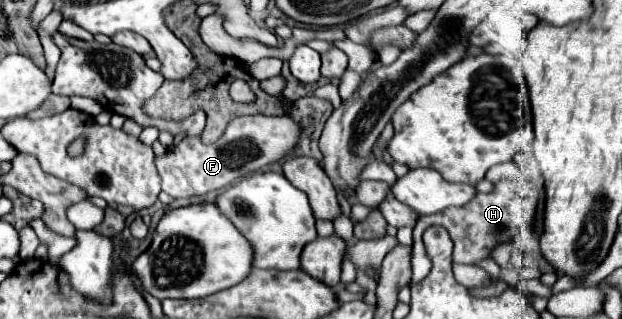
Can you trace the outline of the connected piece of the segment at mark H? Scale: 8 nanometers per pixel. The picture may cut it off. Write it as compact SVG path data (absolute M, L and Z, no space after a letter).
M501 180L495 184L493 192L489 194L481 194L477 192L477 196L461 208L451 208L445 210L443 214L433 214L433 216L423 216L417 220L415 228L413 228L413 284L419 284L431 270L431 260L425 254L425 246L423 246L423 232L429 226L443 226L447 228L451 240L455 242L455 250L453 250L453 258L457 264L479 264L485 258L491 258L491 252L503 244L503 242L513 242L513 234L519 226L535 226L535 212L537 212L537 204L539 204L539 192L537 188L527 182L523 186L519 186L519 182L515 180Z

